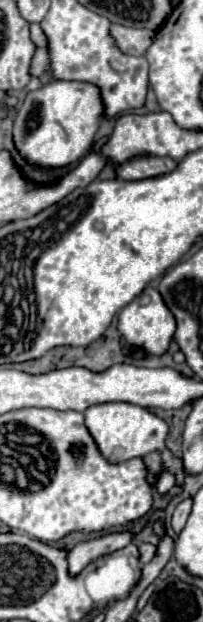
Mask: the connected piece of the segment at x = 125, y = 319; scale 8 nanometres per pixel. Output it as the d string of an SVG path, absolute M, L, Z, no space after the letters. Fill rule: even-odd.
M148 286L134 302L130 302L118 316L118 330L120 334L134 346L144 348L148 354L160 356L168 350L168 344L174 336L176 330L176 320L172 316L172 312L168 310L168 306L164 304L160 292L152 286Z

